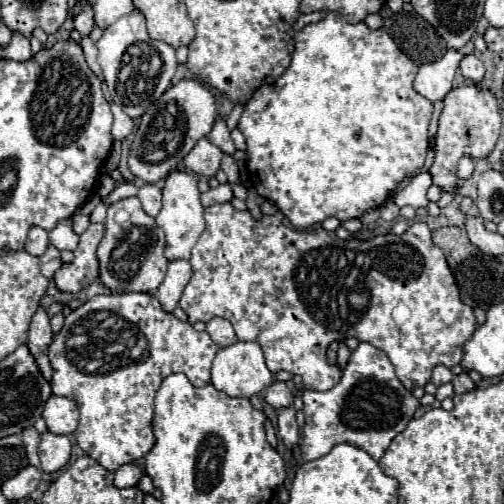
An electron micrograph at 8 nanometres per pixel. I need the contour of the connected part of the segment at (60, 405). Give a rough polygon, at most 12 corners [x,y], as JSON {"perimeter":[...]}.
{"perimeter":[[52,395],[42,417],[50,433],[78,427],[78,403]]}

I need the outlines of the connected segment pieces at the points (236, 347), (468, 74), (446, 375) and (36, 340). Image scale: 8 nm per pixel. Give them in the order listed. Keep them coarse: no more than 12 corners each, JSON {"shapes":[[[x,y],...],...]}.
{"shapes":[[[258,343],[216,353],[212,385],[252,397],[274,383]],[[474,53],[466,55],[460,71],[468,81],[484,79],[484,65]],[[434,367],[432,383],[438,385],[452,381],[450,369]],[[40,307],[30,323],[28,349],[46,381],[52,379],[52,329]]]}

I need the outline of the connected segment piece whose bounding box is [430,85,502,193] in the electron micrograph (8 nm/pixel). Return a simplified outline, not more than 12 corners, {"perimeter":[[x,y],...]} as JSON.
{"perimeter":[[494,93],[444,99],[430,173],[452,191],[460,157],[486,157],[502,129]]}

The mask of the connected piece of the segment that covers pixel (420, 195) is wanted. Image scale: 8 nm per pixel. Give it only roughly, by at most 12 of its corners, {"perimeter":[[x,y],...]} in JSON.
{"perimeter":[[430,173],[412,177],[393,201],[398,207],[428,207]]}

